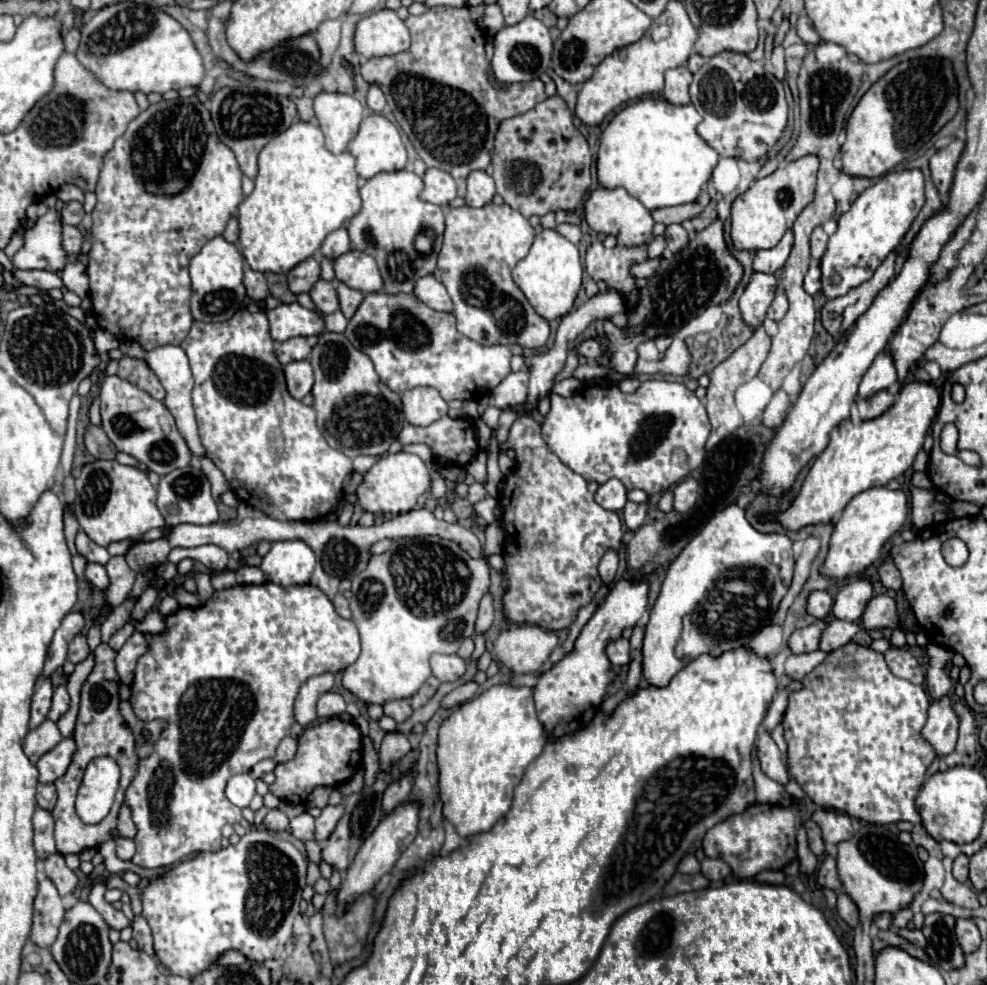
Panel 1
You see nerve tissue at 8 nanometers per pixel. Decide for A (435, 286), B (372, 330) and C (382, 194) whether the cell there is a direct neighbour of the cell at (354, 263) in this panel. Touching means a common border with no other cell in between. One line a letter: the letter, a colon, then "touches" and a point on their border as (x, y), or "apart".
A: apart
B: touches (373, 291)
C: touches (375, 262)

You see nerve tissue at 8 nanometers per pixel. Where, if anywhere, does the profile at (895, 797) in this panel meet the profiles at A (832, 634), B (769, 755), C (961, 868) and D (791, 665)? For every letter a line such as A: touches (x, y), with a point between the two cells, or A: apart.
A: touches (839, 647)
B: touches (787, 768)
C: apart
D: touches (814, 668)

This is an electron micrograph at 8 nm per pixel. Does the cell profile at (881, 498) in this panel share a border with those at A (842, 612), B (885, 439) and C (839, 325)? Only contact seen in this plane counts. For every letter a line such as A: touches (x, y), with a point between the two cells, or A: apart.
A: touches (852, 576)
B: touches (854, 496)
C: apart

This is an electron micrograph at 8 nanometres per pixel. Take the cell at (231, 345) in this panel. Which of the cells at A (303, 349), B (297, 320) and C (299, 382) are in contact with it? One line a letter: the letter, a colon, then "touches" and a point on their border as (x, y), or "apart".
A: touches (276, 356)
B: touches (268, 329)
C: touches (286, 386)

